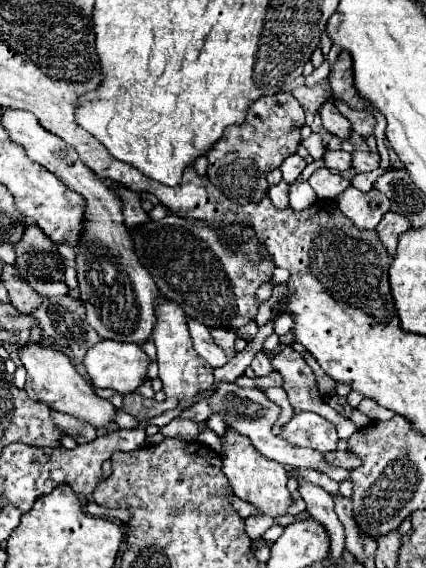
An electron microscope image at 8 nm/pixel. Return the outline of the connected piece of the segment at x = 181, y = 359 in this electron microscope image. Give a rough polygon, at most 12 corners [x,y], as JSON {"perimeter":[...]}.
{"perimeter":[[158,302],[152,340],[162,392],[180,402],[214,384],[186,316]]}

